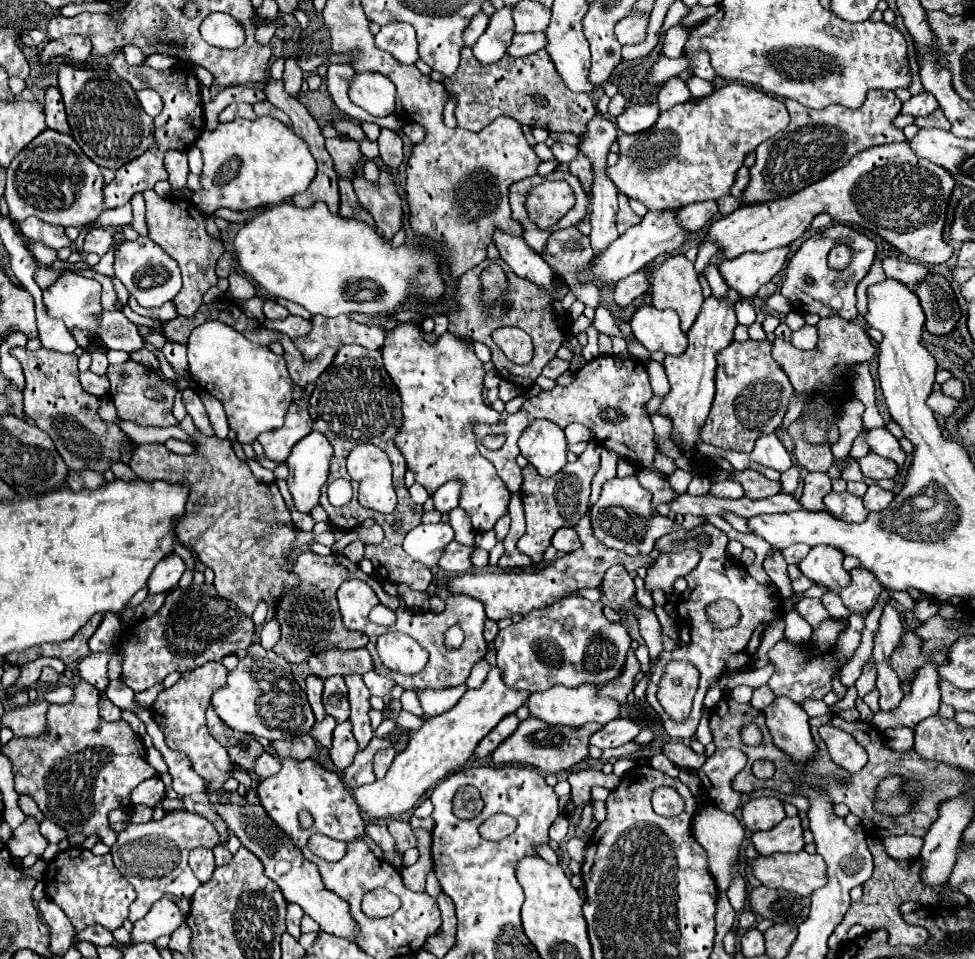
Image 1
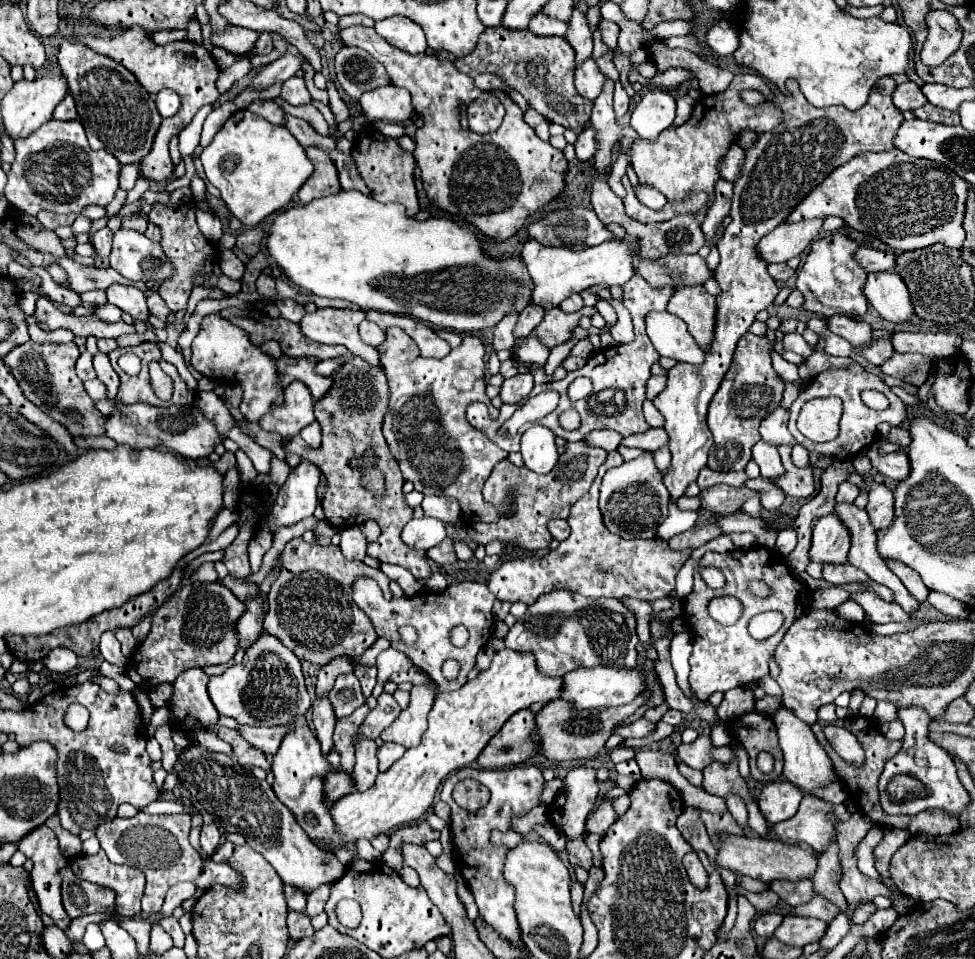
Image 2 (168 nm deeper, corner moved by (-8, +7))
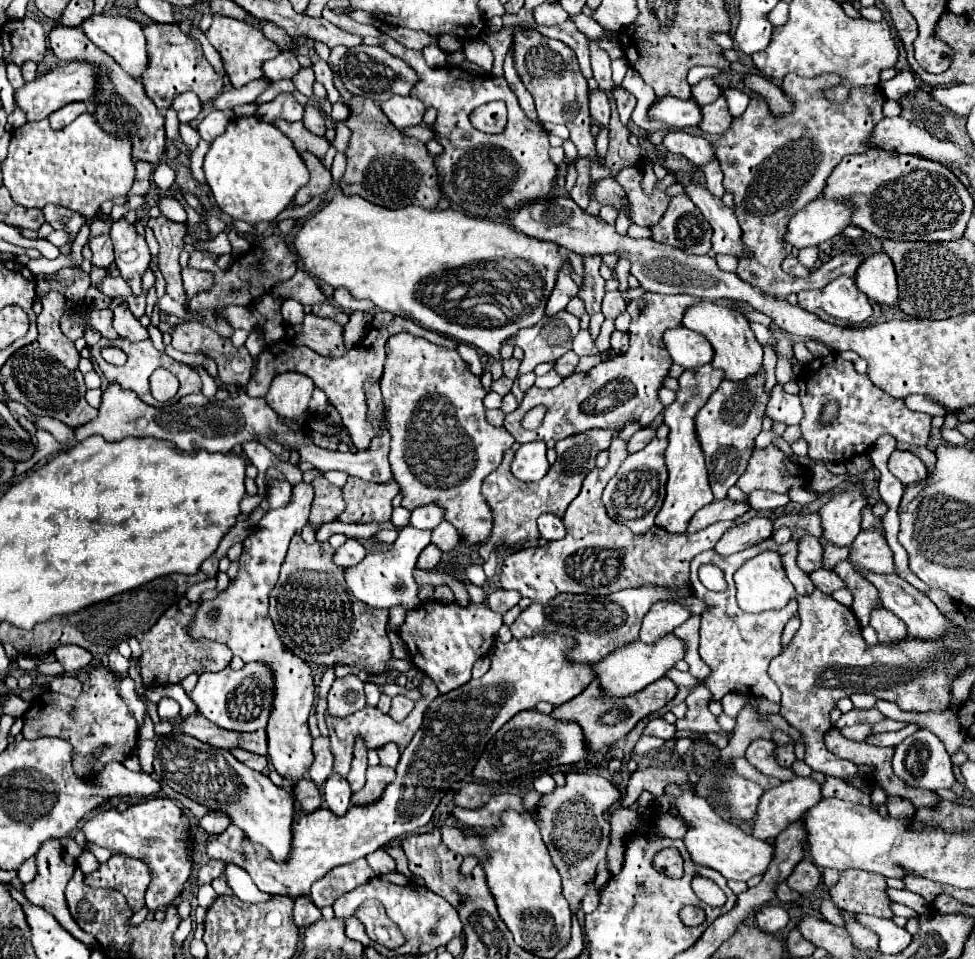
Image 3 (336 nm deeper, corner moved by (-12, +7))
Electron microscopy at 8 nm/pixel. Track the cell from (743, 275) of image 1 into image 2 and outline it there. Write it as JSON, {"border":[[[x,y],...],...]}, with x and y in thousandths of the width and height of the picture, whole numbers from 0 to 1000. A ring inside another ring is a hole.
{"border":[[[833,227],[821,229],[816,234],[800,234],[779,250],[779,267],[788,275],[808,273],[810,269],[823,265],[827,257],[839,248],[839,244],[843,242],[843,231],[843,227]]]}

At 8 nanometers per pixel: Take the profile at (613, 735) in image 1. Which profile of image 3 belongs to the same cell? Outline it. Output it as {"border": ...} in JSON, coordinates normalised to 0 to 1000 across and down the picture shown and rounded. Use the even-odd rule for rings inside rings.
{"border":[[[669,749],[665,751],[663,759],[661,759],[661,765],[663,767],[675,767],[675,770],[681,770],[681,772],[687,772],[693,763],[693,757],[685,755],[681,749]]]}

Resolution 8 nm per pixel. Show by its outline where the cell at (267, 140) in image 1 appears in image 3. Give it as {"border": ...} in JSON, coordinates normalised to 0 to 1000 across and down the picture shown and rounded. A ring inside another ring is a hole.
{"border":[[[246,121],[232,131],[232,138],[215,150],[209,163],[209,181],[226,219],[256,236],[279,231],[318,188],[318,179],[299,146],[281,129],[263,121]]]}

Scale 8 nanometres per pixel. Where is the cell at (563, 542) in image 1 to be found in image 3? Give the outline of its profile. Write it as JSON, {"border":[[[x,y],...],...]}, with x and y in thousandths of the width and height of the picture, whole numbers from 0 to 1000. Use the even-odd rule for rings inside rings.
{"border":[[[558,536],[554,538],[552,542],[552,553],[554,553],[554,559],[560,561],[560,563],[574,563],[581,559],[581,548],[576,544],[576,540],[572,538],[566,538],[566,536]]]}

